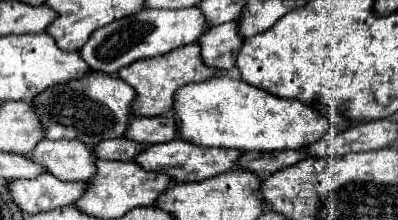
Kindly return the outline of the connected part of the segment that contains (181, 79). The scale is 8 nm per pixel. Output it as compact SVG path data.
M185 45L185 47L177 47L161 57L153 57L153 59L139 59L137 63L131 63L129 67L123 67L117 75L133 85L135 89L135 101L131 107L131 113L143 113L145 117L155 117L155 115L163 115L171 109L173 103L173 93L193 81L205 81L209 77L213 77L217 71L207 67L201 57L199 57L199 45Z

